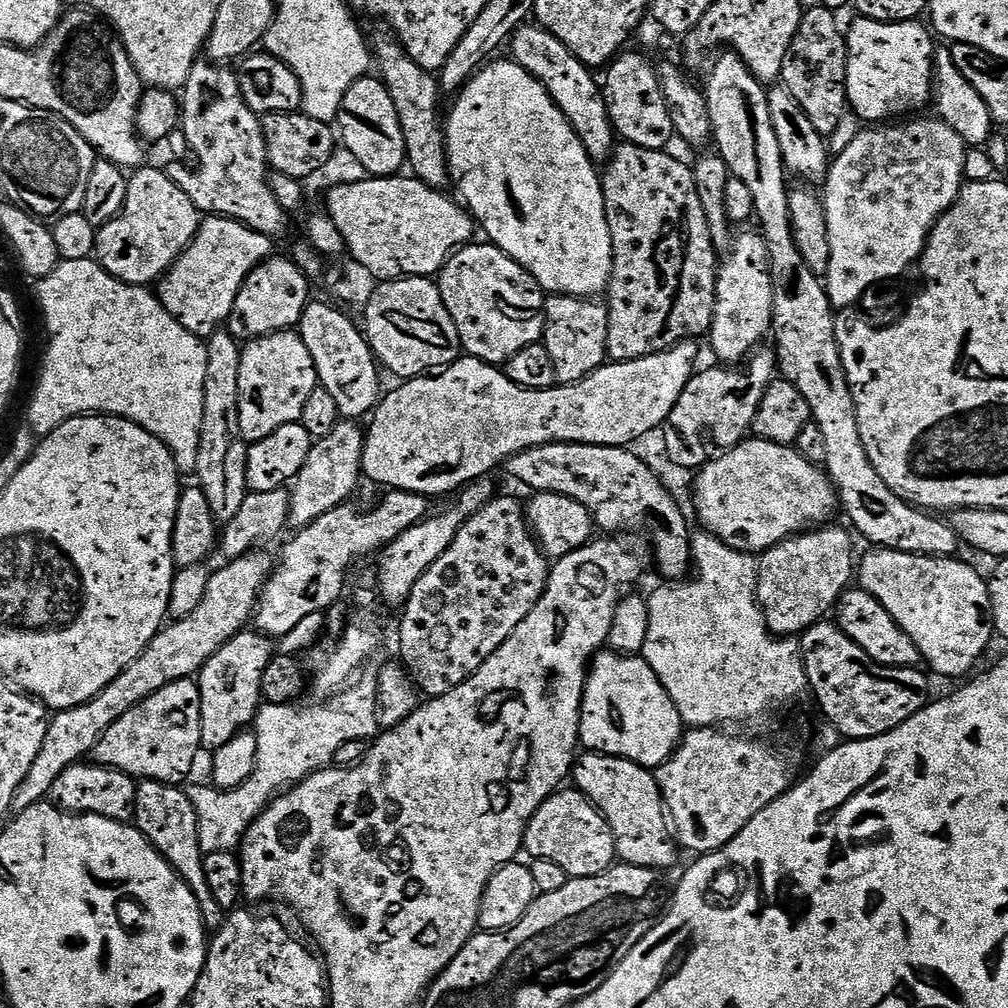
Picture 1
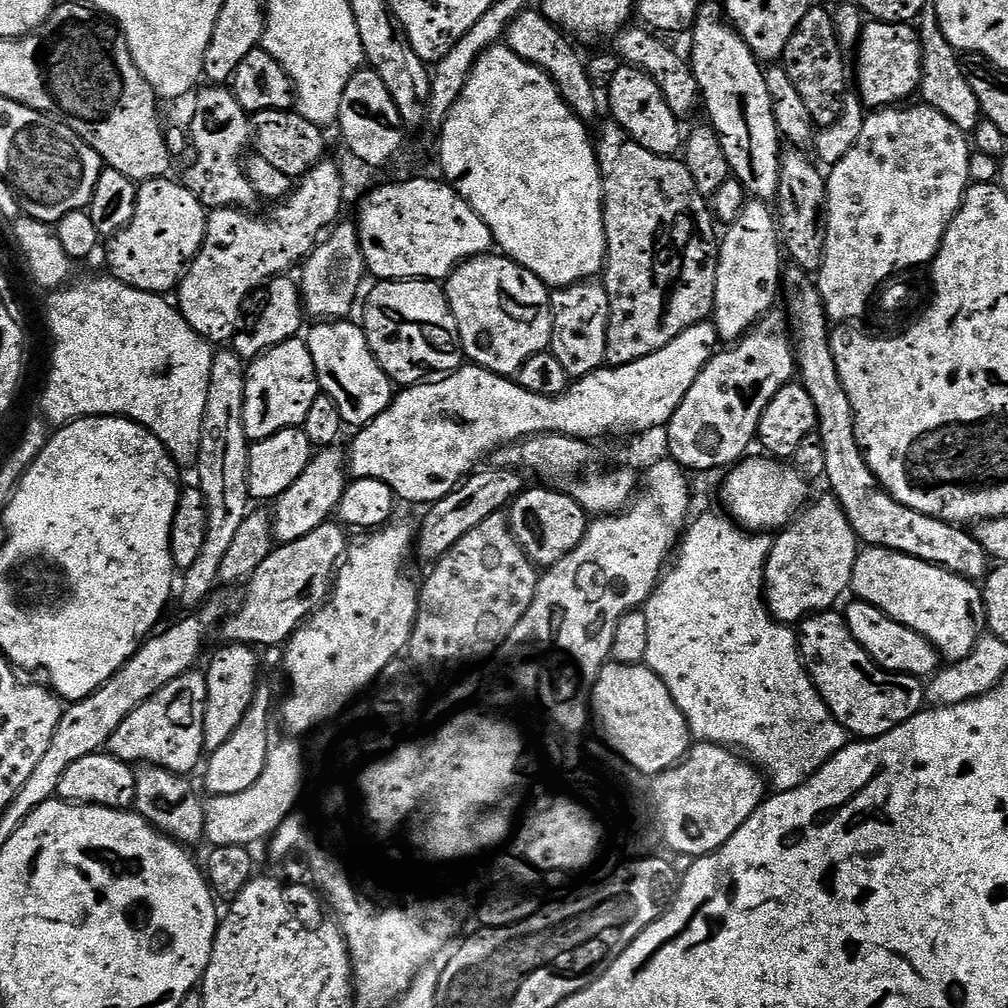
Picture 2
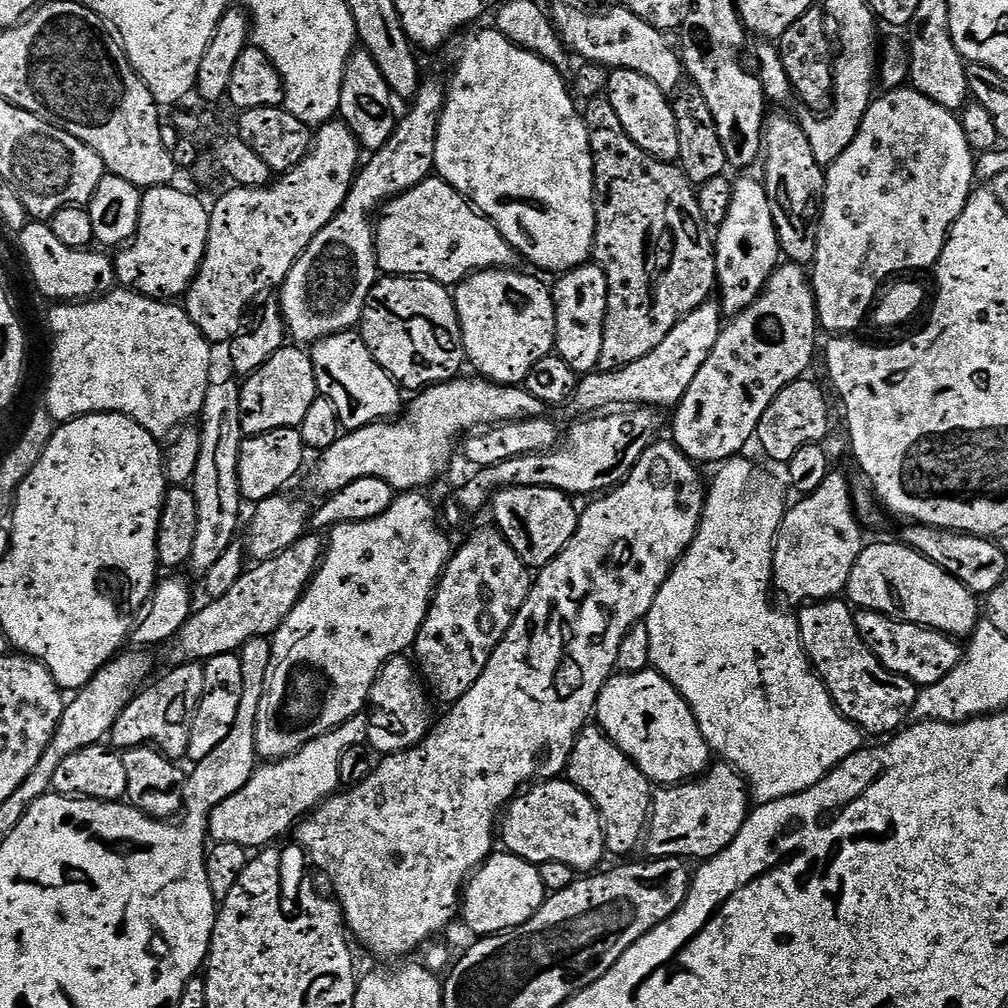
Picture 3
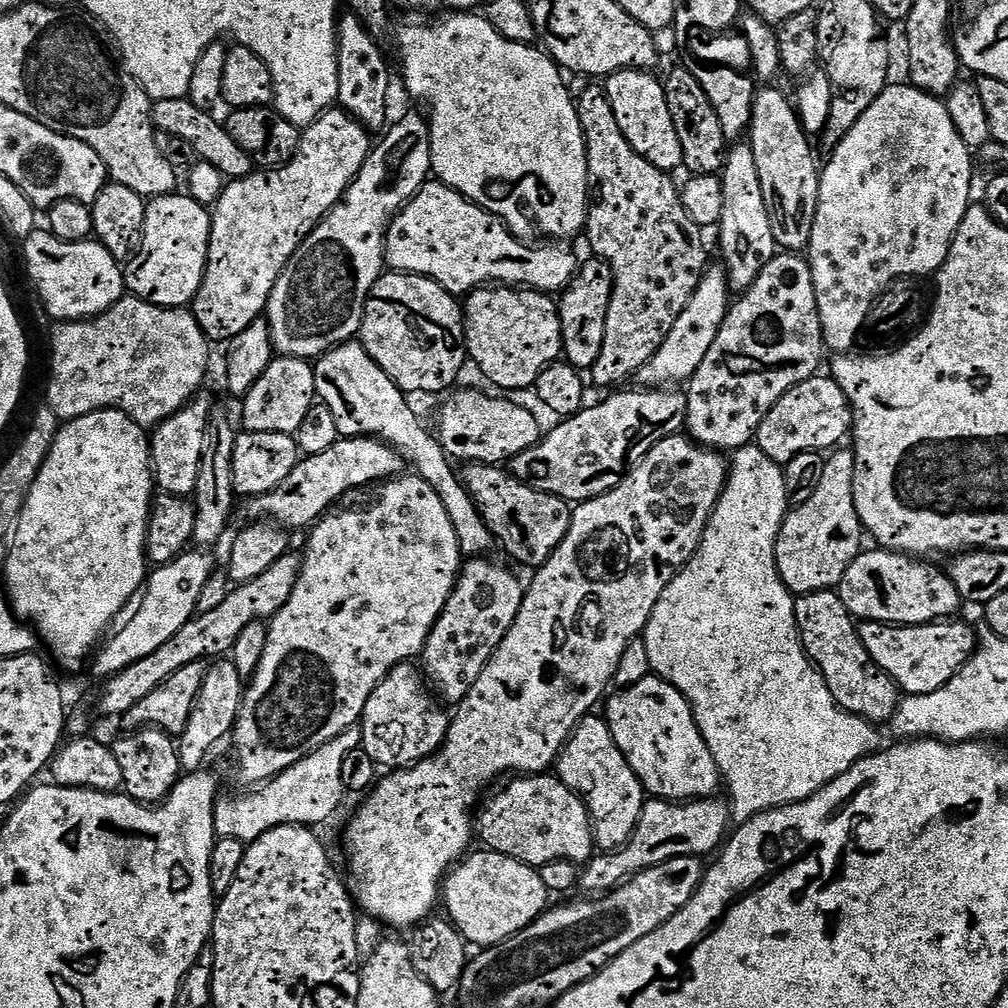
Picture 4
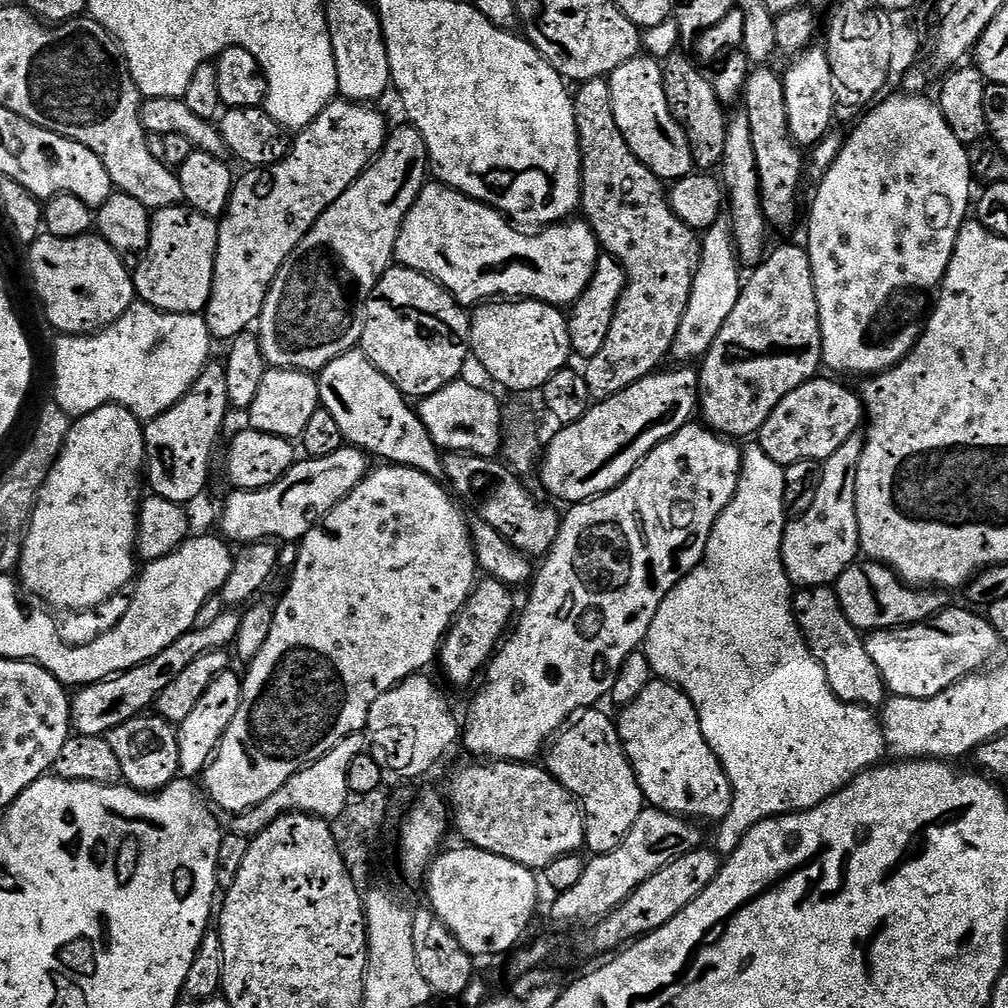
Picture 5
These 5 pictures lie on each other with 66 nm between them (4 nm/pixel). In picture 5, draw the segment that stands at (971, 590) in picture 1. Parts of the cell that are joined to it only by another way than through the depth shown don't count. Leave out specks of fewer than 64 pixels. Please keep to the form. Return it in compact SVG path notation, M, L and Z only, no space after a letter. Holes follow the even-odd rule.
M857 562L850 565L837 578L834 591L848 621L864 634L878 632L881 628L927 622L946 604L943 591L917 590L913 585L904 583L887 564L879 562Z

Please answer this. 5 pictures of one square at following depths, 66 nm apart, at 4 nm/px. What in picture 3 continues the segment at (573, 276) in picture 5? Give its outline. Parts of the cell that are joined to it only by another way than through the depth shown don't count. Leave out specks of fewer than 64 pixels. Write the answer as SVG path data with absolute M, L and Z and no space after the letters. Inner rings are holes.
M429 178L418 186L398 194L379 209L374 224L376 233L376 266L389 276L418 276L436 280L445 286L455 286L474 272L487 268L512 268L518 253L502 238L492 221L464 199L461 192L455 192L445 180Z

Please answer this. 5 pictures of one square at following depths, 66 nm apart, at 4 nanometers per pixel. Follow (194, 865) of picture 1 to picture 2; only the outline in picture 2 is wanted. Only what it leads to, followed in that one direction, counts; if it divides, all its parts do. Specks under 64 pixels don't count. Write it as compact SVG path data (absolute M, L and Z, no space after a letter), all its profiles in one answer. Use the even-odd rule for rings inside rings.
M153 764L136 768L136 802L134 811L158 832L163 832L177 844L193 846L204 840L205 801L196 797L187 775L171 772Z

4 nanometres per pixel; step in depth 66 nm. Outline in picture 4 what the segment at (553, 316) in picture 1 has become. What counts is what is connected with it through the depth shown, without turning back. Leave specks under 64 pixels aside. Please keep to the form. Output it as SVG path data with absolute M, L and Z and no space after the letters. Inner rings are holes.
M588 258L579 265L576 279L563 289L558 300L560 329L562 330L562 356L567 363L581 370L590 370L602 354L602 338L606 334L606 310L610 306L614 278L612 268L605 260Z

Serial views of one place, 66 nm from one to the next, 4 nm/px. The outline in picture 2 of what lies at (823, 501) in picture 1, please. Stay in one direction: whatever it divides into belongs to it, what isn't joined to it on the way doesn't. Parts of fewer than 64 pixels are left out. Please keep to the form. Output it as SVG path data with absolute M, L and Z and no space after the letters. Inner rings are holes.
M749 455L727 469L728 477L720 488L720 500L724 503L723 511L741 528L757 534L772 534L787 528L809 503L810 484L791 463L759 455Z

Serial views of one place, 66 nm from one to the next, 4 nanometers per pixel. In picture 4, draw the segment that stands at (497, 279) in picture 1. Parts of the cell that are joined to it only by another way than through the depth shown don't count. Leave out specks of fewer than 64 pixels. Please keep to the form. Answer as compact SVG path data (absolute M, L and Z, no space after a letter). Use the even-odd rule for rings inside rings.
M481 286L475 292L468 293L463 301L464 342L468 349L471 363L480 367L480 372L492 384L500 388L509 388L516 392L519 388L531 389L538 374L546 366L561 359L564 343L560 329L560 309L551 295L533 292L530 288L513 288L511 286Z

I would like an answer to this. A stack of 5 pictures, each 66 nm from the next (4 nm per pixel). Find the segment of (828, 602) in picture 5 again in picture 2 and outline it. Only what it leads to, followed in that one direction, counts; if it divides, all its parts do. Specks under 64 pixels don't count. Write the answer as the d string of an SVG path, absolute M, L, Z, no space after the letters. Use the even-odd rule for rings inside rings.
M829 610L816 612L813 616L807 616L798 625L798 639L800 641L800 657L804 660L804 668L808 671L808 677L814 682L818 694L826 702L830 714L838 721L844 731L853 737L862 740L873 740L890 730L894 726L902 726L914 713L921 711L926 704L926 684L921 677L908 676L905 672L887 672L882 666L878 666L858 646L858 642L850 634L848 624L844 621L839 611Z

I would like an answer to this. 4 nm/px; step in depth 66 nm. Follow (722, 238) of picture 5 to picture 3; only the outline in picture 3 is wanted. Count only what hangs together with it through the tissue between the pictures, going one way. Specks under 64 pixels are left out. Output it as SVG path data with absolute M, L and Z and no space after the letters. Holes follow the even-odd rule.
M709 302L689 312L683 320L679 320L646 354L646 358L638 358L638 362L630 362L626 367L613 372L589 372L577 383L576 395L572 397L571 407L576 407L580 414L600 414L613 406L675 406L690 390L690 382L694 382L694 374L702 370L706 358L710 358L710 350L714 350L714 342L718 342L722 327L722 309L719 303Z

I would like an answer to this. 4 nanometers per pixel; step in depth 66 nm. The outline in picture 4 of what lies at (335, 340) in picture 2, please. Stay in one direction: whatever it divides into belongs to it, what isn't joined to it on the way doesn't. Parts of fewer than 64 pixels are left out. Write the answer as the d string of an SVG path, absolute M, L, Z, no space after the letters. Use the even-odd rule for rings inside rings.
M349 342L331 348L315 361L314 367L319 403L330 406L341 437L371 436L395 448L409 465L416 466L415 475L430 482L434 494L442 498L446 514L450 514L450 522L454 522L454 534L458 534L461 553L468 558L491 553L488 551L494 548L492 532L476 509L465 481L456 477L453 461L444 452L439 439L420 425L415 410L408 405L409 397L376 365L374 358L366 354L363 344Z

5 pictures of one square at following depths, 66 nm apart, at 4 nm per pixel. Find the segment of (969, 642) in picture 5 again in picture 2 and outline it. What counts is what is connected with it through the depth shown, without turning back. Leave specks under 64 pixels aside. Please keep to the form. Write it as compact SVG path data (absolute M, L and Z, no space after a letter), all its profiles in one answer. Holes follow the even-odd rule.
M853 599L848 609L843 609L844 621L852 637L870 654L870 658L878 666L882 666L887 672L905 672L908 676L928 678L941 667L942 657L935 646L922 634L910 630L910 626L902 626L902 622L894 622L882 610L878 610L873 604L867 604L865 600Z

